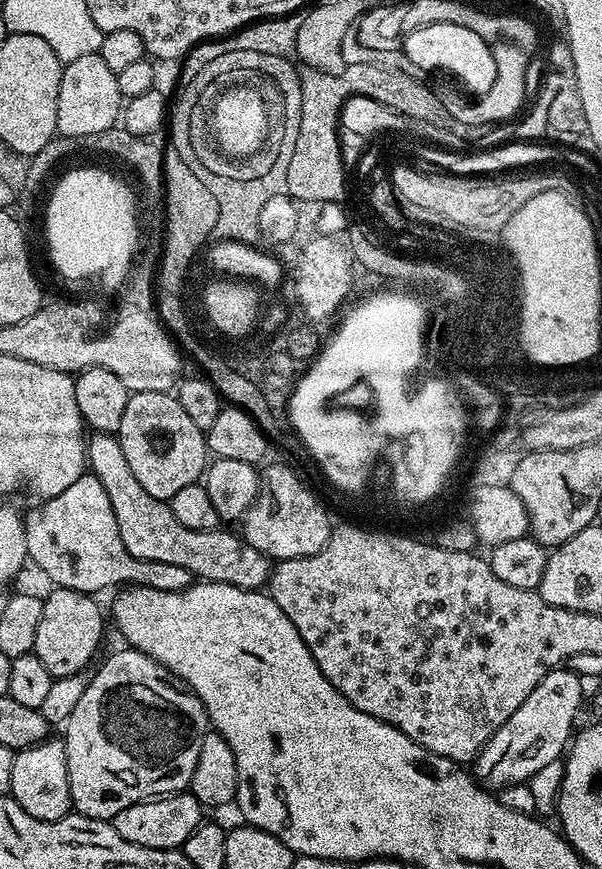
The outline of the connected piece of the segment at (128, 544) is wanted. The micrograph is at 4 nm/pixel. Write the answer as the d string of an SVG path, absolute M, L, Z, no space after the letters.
M107 432L89 435L86 447L89 451L88 468L105 487L125 550L133 558L184 567L191 576L201 581L221 580L249 590L260 590L267 585L270 571L268 557L245 544L237 533L235 536L232 532L220 532L221 530L216 528L190 530L182 526L182 522L174 518L171 507L165 501L142 490L138 478L134 478L134 470L130 470L130 462L126 462L126 454L122 454L122 446L115 435Z

